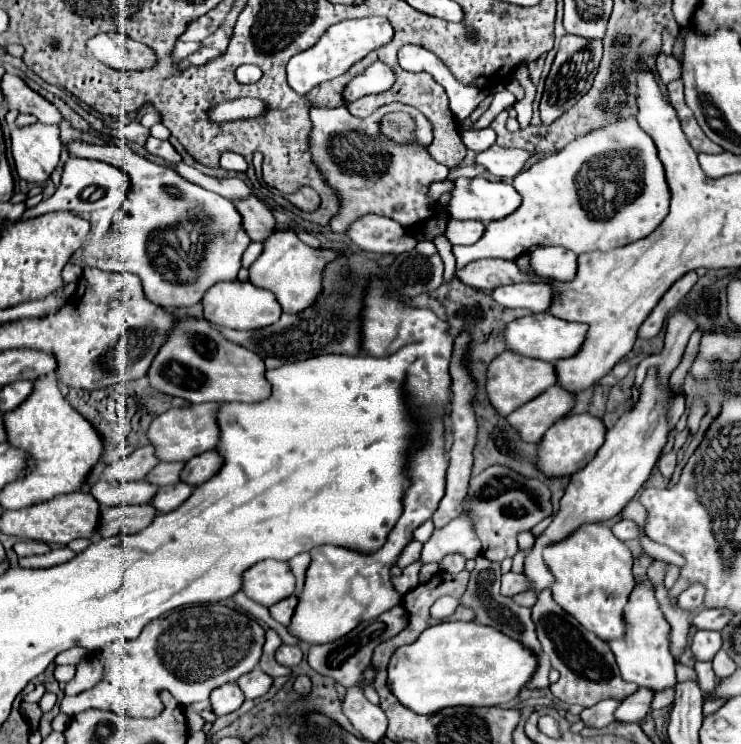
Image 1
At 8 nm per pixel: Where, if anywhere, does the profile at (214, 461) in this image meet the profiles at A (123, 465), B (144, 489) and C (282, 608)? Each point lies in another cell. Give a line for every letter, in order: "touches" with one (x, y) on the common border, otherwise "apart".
A: apart
B: apart
C: apart

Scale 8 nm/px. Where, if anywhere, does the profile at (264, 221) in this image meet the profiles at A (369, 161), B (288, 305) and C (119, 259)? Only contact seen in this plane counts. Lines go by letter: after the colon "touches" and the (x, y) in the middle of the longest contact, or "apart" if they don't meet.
A: apart
B: touches (270, 234)
C: touches (241, 220)

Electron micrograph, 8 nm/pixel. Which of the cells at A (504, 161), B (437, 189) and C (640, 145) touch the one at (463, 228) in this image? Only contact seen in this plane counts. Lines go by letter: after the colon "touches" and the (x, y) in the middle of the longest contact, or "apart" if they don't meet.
A: apart
B: apart
C: touches (474, 242)

